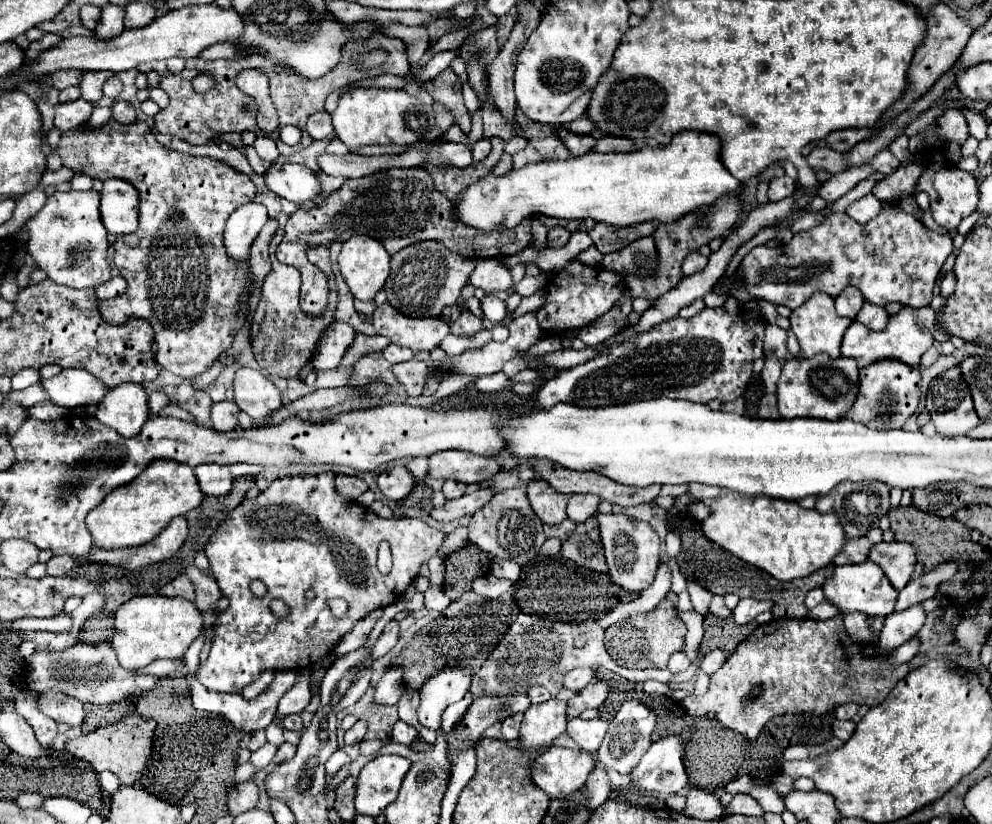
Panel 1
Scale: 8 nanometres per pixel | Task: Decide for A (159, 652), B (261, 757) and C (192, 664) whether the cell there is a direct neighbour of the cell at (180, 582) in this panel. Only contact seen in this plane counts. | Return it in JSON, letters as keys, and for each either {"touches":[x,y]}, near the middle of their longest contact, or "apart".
{"A":{"touches":[176,596]},"B":"apart","C":"apart"}

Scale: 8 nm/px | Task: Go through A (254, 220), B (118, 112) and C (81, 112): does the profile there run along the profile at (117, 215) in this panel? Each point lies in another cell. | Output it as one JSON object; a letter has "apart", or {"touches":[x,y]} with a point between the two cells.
{"A":"apart","B":"apart","C":"apart"}

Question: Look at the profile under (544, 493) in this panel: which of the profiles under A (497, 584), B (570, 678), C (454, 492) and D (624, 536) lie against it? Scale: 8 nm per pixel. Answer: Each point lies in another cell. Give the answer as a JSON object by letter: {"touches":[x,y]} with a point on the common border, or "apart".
{"A":"apart","B":"apart","C":"apart","D":"apart"}

